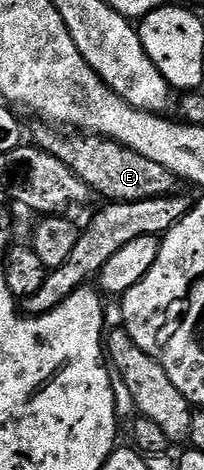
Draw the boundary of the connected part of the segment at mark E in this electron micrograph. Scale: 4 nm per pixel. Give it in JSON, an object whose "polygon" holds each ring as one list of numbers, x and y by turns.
{"polygon":[[38,126,36,146,43,148,47,153,59,157,79,181,88,185,90,192,102,195,102,200,115,203,134,203,148,199,164,199,174,194,175,185,179,180,163,165,143,157,143,153,135,153,123,145,113,142,112,139,102,139,92,135,82,134,77,139,60,139,58,132,52,126]]}

